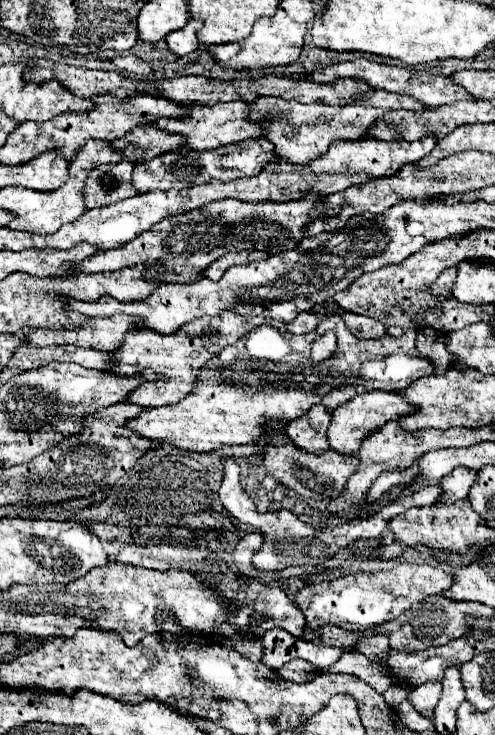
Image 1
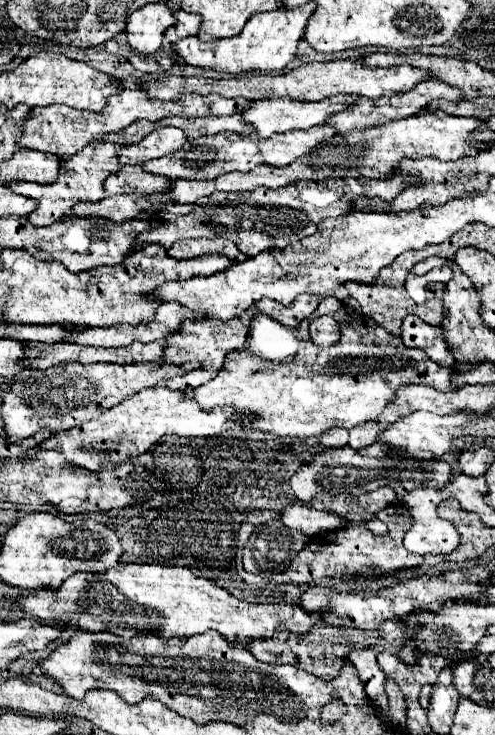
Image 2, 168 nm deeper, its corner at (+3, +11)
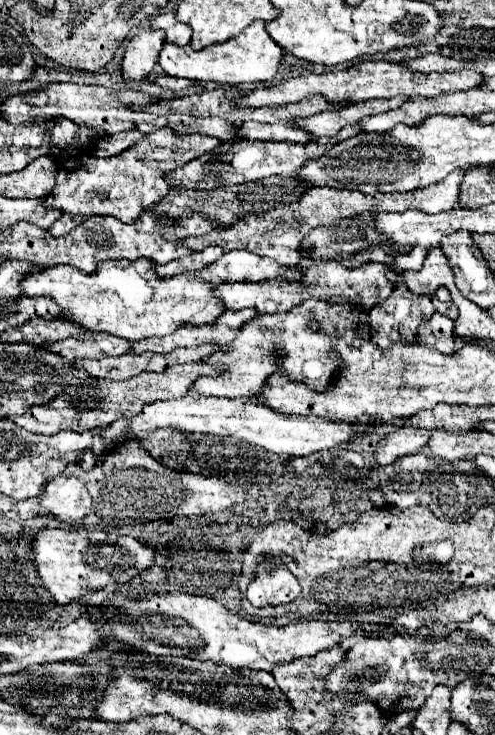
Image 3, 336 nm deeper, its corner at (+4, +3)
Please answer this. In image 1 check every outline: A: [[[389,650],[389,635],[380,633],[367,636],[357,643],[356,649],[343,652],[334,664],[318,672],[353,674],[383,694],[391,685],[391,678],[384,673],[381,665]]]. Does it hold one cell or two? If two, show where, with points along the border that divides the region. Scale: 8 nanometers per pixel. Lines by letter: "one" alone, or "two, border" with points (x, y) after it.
A: two, border (354, 649), (360, 651), (369, 659), (380, 662)

